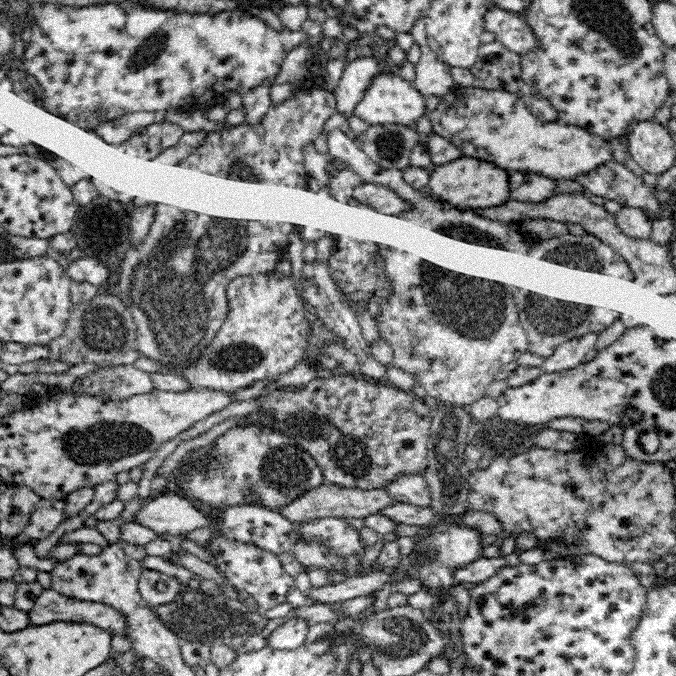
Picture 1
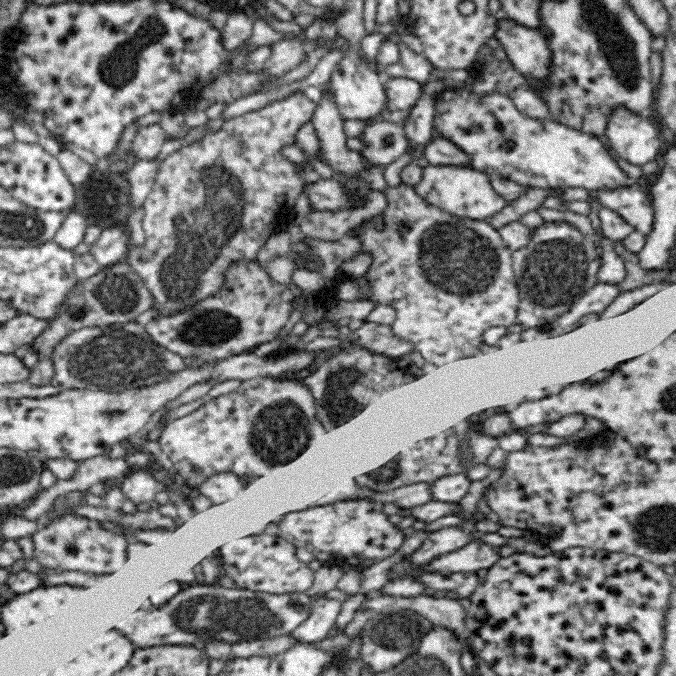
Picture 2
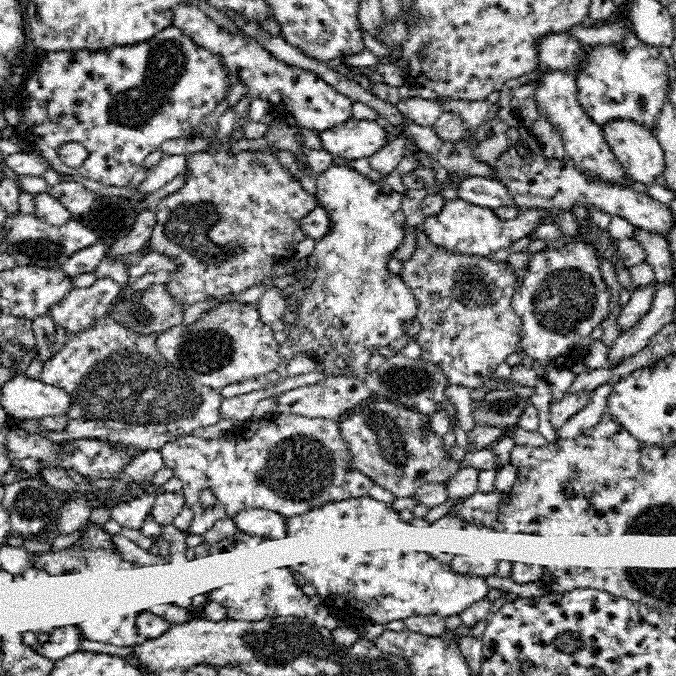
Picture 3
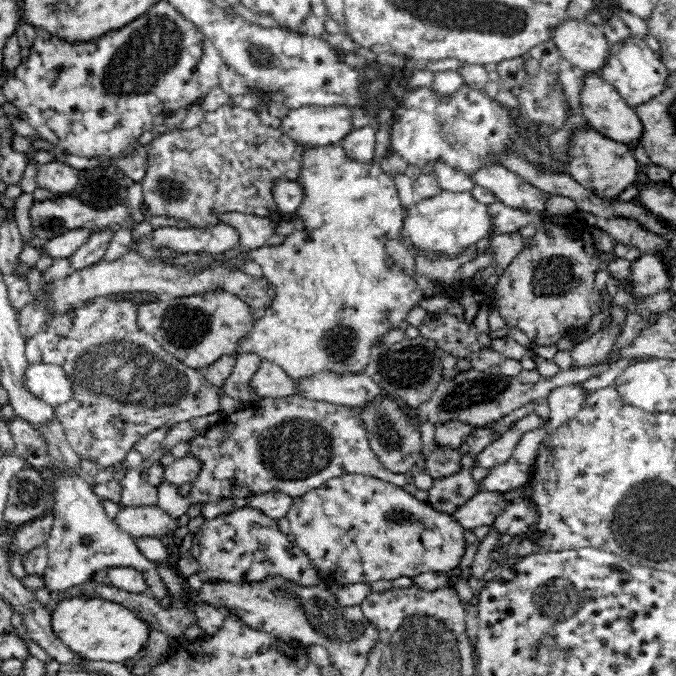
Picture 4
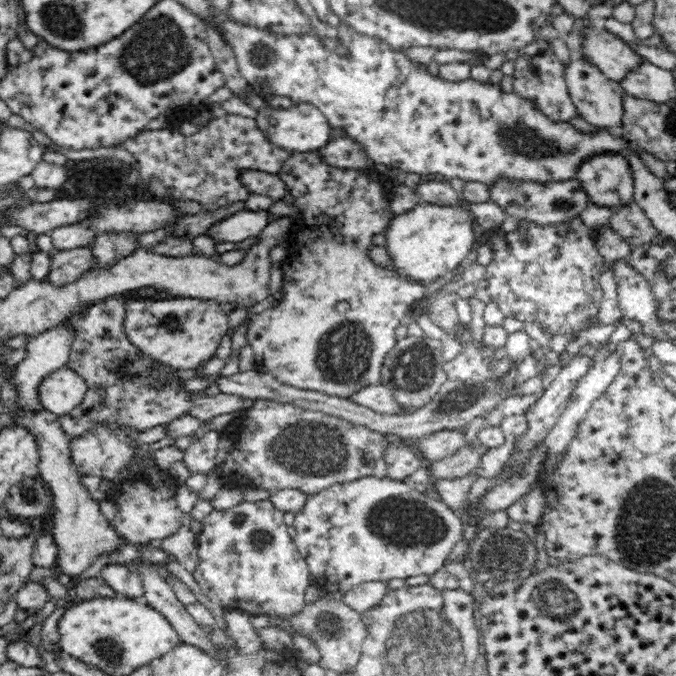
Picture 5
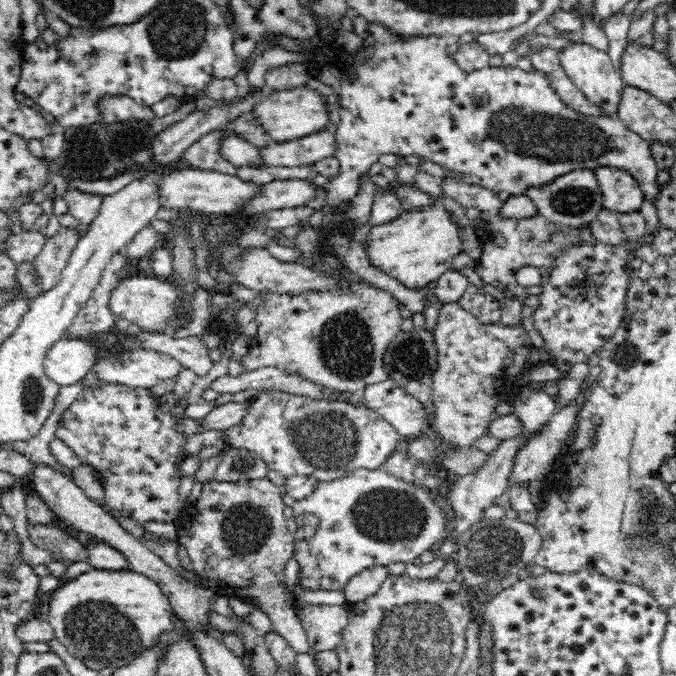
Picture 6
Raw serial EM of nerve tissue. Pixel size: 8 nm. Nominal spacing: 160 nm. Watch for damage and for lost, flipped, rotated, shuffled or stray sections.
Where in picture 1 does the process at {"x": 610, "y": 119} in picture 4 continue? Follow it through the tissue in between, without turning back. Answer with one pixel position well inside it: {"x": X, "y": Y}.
{"x": 653, "y": 146}

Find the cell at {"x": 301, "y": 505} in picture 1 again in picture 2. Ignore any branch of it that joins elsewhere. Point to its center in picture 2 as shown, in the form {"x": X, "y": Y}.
{"x": 411, "y": 496}

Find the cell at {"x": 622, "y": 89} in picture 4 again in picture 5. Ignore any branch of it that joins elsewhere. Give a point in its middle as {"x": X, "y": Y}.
{"x": 649, "y": 82}

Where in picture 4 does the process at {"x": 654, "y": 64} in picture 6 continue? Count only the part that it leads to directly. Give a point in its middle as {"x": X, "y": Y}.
{"x": 583, "y": 45}

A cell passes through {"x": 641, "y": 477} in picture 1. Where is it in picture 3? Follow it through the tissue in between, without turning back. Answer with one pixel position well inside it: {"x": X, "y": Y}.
{"x": 603, "y": 498}

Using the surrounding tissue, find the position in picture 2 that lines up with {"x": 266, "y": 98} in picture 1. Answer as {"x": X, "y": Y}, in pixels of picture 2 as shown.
{"x": 247, "y": 104}

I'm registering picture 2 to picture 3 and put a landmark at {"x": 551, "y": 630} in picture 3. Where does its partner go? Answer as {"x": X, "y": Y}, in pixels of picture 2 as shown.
{"x": 542, "y": 588}

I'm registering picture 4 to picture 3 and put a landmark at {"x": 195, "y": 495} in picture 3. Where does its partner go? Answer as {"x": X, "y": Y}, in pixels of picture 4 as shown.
{"x": 187, "y": 480}

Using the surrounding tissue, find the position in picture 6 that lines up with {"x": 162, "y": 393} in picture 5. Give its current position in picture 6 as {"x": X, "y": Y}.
{"x": 160, "y": 371}

